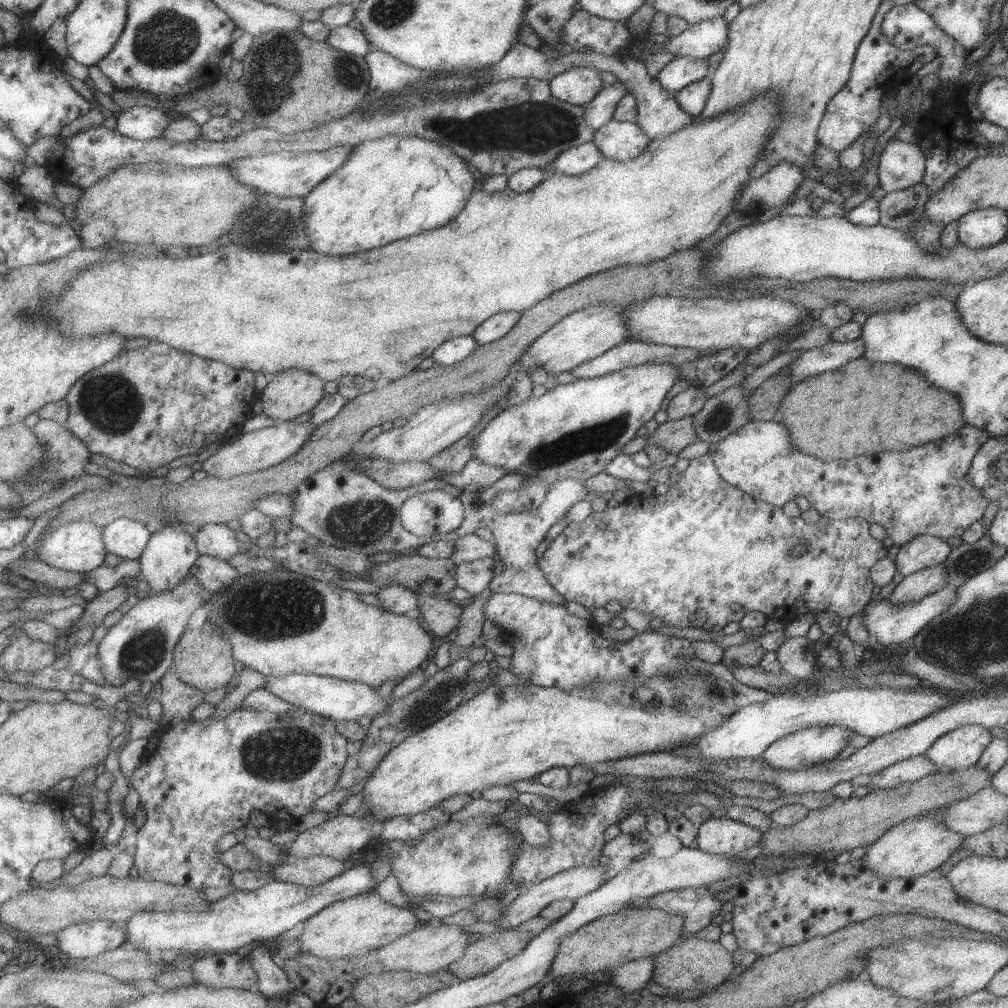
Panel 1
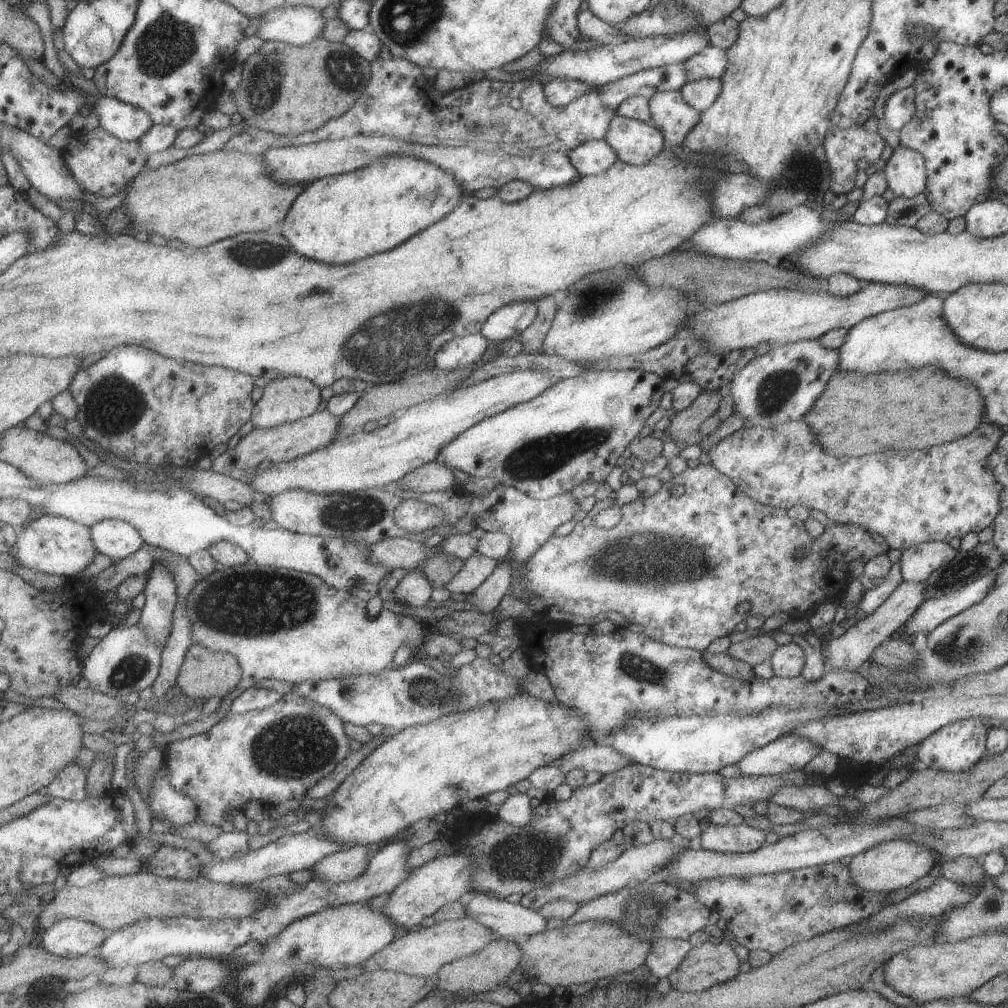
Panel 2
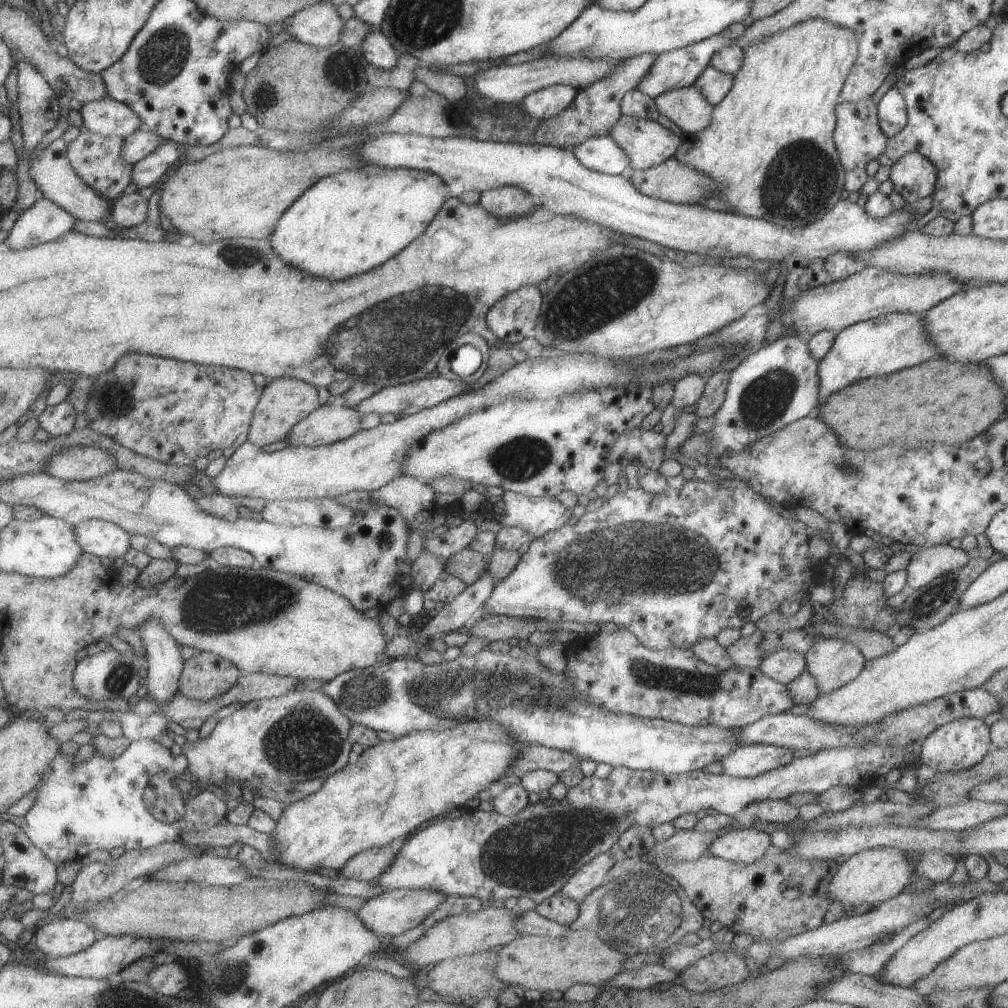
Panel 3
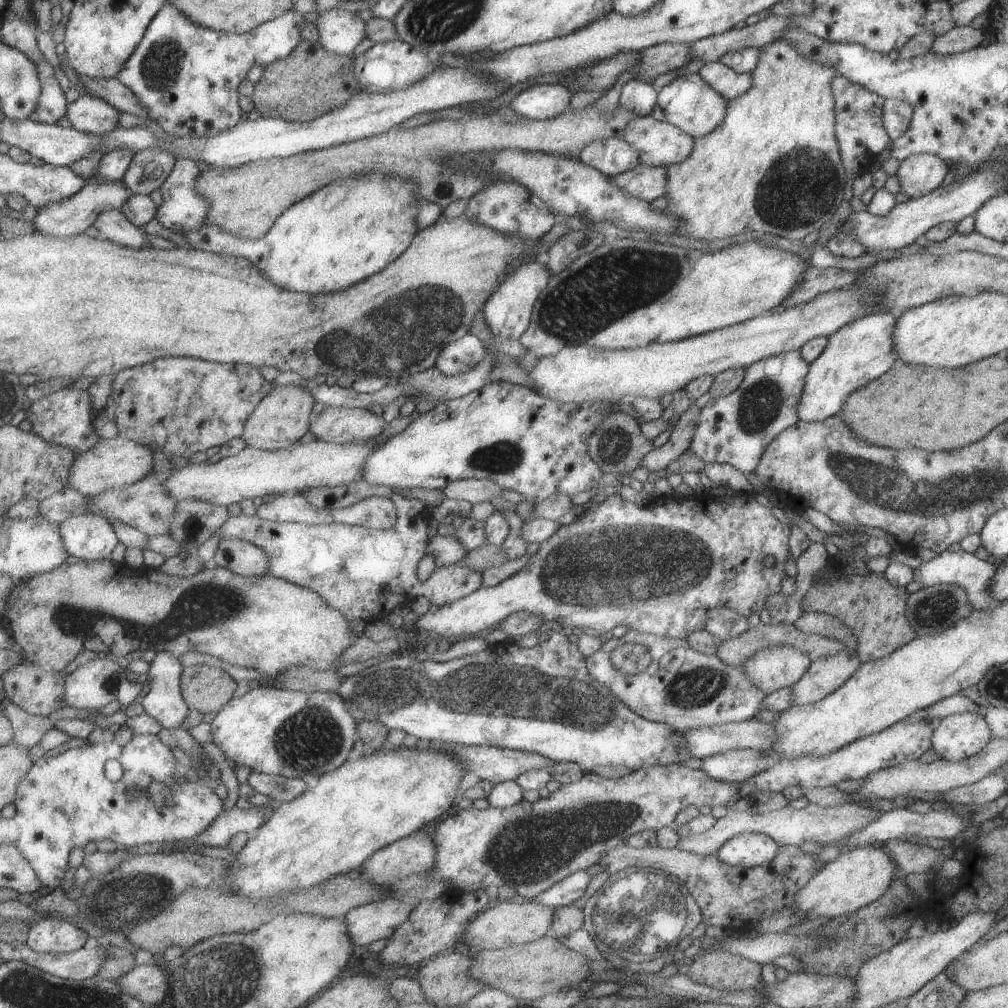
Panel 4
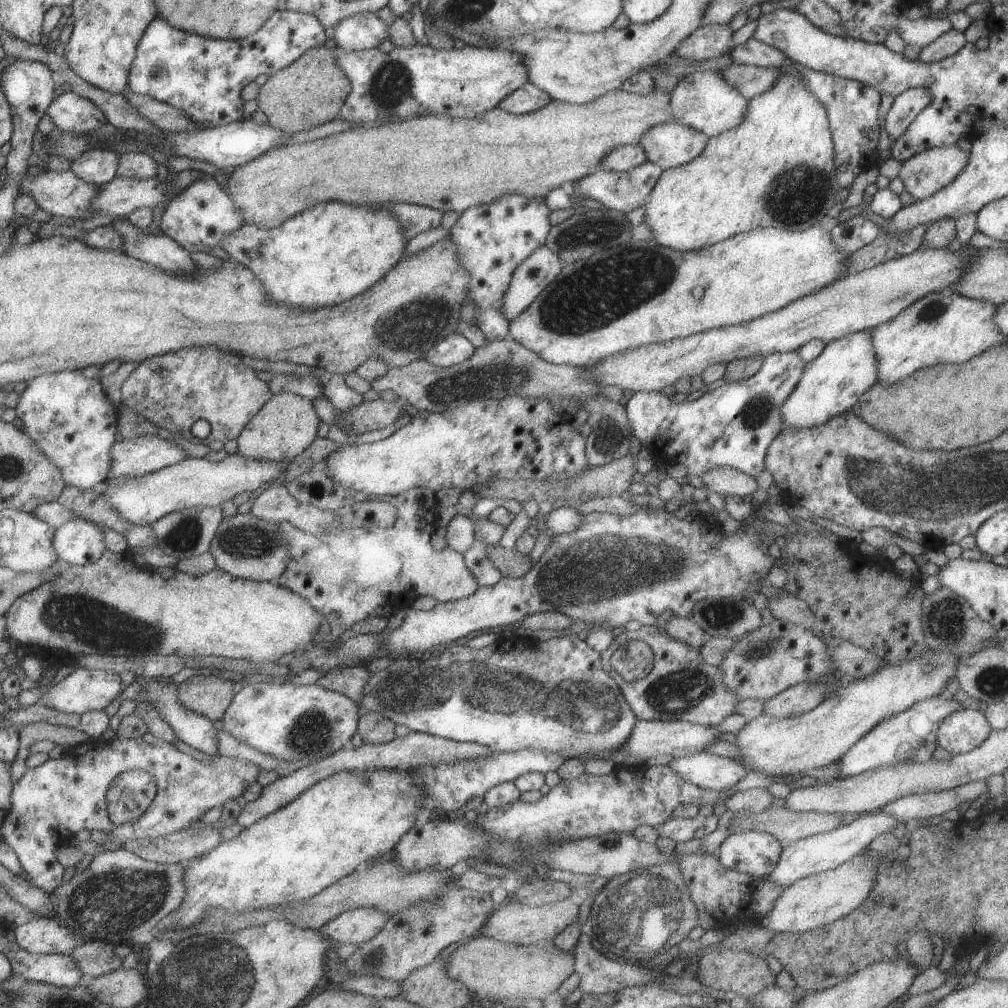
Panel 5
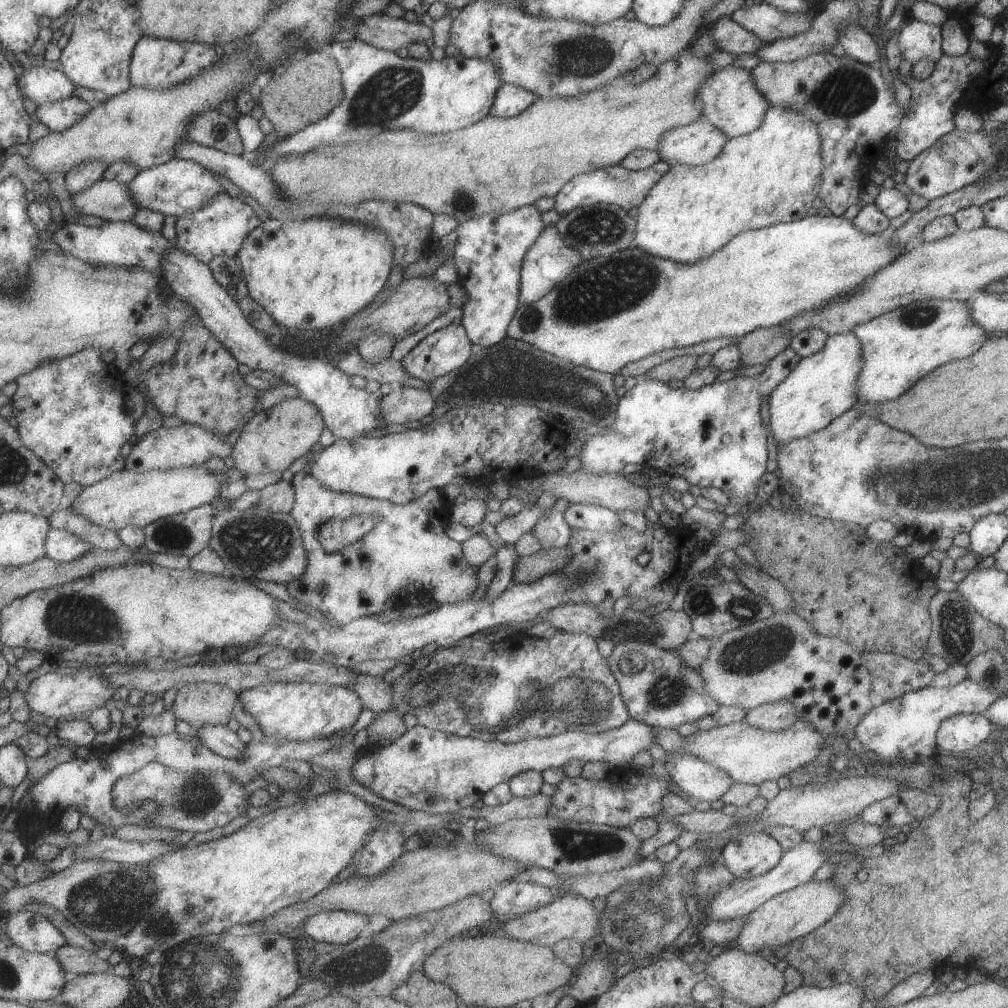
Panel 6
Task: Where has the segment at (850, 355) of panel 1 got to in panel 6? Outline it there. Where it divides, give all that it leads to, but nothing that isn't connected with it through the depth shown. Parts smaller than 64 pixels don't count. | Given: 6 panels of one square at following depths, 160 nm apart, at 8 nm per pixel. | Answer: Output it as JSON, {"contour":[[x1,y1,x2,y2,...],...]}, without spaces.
{"contour":[[785,347,772,359,768,359,763,371,754,377,733,377,724,382,713,381,695,390,685,388,677,388,674,390,664,382,643,377,639,378,636,385,625,391,623,396,618,397,616,404,616,419,606,428,605,434,603,434,603,436,590,436,589,440,587,438,582,440,581,452,578,454,580,460,579,469,583,469,589,474,619,473,625,464,637,464,637,466,642,466,647,471,650,471,651,474,665,474,671,477,681,476,688,484,695,484,699,488,713,486,717,488,717,490,721,490,721,492,725,493,728,500,733,504,740,504,742,506,755,503,761,497,757,494,757,486,760,476,765,473,765,462,767,462,767,428,763,426,763,420,761,420,761,400,763,400,764,396,769,396,770,392,791,374,791,371,799,360,800,356,797,356,789,347]]}

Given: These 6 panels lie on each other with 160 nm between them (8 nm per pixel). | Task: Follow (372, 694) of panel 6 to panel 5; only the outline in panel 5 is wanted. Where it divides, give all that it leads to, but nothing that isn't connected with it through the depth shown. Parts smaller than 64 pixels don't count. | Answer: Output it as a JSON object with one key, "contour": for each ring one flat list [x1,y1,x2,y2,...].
{"contour":[[363,664,349,669,341,668,339,670,334,668,331,669,331,672,323,674,314,684,325,688,325,690,343,694,359,707,359,700,364,695,364,688,369,675]]}

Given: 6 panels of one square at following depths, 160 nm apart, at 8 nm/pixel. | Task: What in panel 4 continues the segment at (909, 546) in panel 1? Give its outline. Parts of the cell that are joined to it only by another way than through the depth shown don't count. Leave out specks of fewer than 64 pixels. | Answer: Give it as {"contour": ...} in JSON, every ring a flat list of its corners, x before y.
{"contour":[[945,549,930,560,921,561,920,565,913,570,913,580,918,581,922,587,943,583,961,586,966,592,969,604,979,610,984,609,995,601,988,592,989,581,995,569,996,562,991,559,983,561,977,559,973,553,968,553,961,549,956,552]]}

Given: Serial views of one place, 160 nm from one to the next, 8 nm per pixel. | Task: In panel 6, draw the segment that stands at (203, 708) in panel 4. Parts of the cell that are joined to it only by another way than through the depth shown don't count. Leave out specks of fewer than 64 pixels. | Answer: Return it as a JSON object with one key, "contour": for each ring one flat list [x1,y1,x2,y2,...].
{"contour":[[191,683,178,689,173,711,179,722,184,721,199,730,207,725,226,725,231,722,235,704,240,700,239,692,221,683]]}

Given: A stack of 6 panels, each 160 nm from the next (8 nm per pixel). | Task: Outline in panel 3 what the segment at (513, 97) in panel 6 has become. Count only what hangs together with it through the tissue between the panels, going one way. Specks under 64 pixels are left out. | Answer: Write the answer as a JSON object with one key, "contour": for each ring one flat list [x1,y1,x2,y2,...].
{"contour":[[549,85,524,96,519,107,537,120,544,119,566,109,577,91,569,85]]}

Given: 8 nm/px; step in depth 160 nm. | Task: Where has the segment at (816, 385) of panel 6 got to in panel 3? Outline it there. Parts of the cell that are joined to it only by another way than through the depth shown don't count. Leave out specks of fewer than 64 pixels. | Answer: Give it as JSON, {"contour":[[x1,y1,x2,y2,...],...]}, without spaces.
{"contour":[[892,312,872,319,856,322,855,324,845,327,843,330,837,332,831,348,827,351,827,354,825,354,825,356,820,359,818,364,818,404,815,406,812,414,815,415,815,412,818,412,818,406,831,393,835,393,836,390,847,386,849,383,864,378,879,376,879,374,889,374,889,372,901,370,901,368,917,366,919,362,925,362,925,360,939,358,941,353,938,351,938,348,931,342,927,331,924,331,922,314,923,313]]}

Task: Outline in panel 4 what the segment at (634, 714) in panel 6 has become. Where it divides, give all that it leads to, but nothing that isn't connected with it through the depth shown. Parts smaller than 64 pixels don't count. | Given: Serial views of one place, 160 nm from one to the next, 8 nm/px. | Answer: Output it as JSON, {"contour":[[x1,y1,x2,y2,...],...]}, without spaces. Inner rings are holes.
{"contour":[[629,629,621,637,603,637,600,648,584,658,587,672,590,677,609,689,609,692,618,698,631,712,641,718,669,725,679,733,691,729,709,728,715,725,738,723,753,718,762,710,762,701,767,696,759,687,756,687,740,666,725,664,717,655,706,655,695,652,685,639,656,637],[625,643,644,644,650,652,650,663,645,670,637,674,624,675,610,664,610,652]]}

